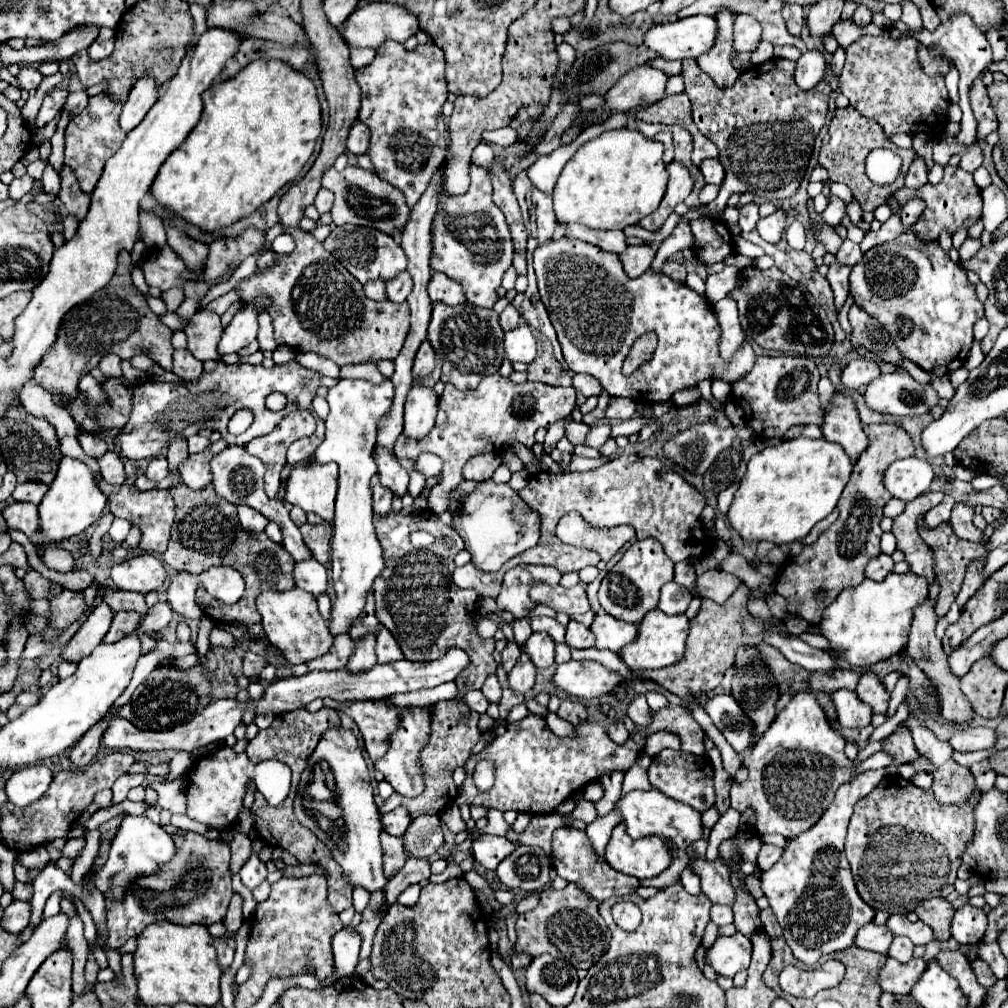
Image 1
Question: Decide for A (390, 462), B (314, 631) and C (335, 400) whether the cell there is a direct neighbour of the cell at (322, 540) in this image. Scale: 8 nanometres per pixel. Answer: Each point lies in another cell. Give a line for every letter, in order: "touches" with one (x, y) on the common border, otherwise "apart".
A: apart
B: apart
C: touches (330, 541)

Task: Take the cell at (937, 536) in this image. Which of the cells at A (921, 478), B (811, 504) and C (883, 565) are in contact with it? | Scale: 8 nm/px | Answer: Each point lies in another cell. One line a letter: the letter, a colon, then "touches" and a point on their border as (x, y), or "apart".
A: apart
B: apart
C: apart

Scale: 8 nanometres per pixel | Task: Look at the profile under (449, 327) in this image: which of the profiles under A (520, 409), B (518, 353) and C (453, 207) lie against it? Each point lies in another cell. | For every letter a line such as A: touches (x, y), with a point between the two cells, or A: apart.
A: touches (471, 389)
B: touches (503, 344)
C: touches (478, 306)

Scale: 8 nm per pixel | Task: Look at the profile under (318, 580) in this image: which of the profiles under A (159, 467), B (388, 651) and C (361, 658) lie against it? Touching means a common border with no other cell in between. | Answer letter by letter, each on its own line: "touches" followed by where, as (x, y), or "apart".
A: apart
B: apart
C: apart

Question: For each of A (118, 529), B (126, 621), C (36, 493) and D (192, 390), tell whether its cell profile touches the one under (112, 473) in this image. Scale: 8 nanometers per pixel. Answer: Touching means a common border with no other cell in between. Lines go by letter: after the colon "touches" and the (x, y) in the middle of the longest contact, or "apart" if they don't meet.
A: apart
B: apart
C: apart
D: touches (119, 454)

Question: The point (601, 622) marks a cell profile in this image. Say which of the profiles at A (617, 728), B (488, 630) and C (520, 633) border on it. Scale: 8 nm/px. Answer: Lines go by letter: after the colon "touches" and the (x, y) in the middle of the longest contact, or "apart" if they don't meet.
A: apart
B: apart
C: apart

